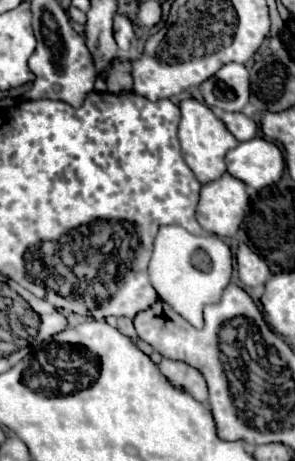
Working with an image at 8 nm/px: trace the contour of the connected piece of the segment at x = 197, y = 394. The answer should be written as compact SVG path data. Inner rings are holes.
M162 358L160 362L162 374L176 386L182 386L186 392L190 392L196 400L208 402L208 388L206 388L206 378L202 372L196 368L190 368L188 364L182 364L180 360L166 360Z

